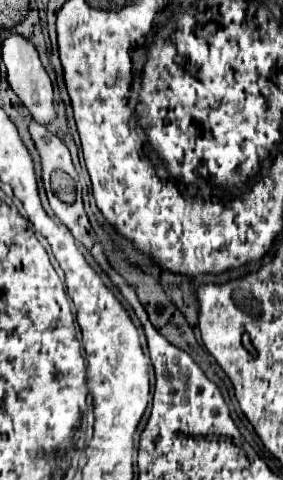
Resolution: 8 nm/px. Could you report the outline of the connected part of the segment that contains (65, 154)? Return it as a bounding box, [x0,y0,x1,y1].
[28,122,75,186]

